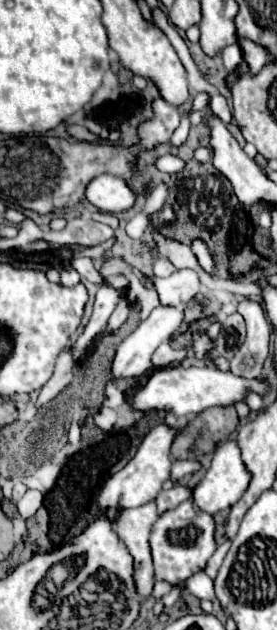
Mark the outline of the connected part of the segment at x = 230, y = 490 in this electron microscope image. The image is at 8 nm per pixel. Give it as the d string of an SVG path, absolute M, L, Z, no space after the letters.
M236 441L222 443L212 457L208 473L198 481L194 489L194 503L200 511L210 515L232 507L250 483L250 471L242 463Z

